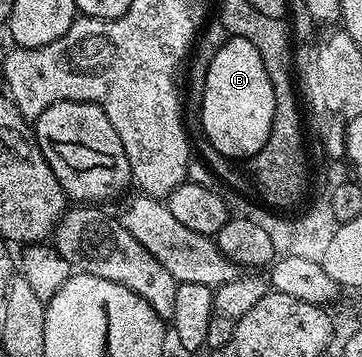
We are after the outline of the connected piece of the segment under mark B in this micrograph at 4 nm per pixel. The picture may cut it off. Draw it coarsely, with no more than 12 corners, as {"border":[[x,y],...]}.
{"border":[[229,37],[202,95],[206,139],[226,157],[262,151],[274,92],[262,55]]}

